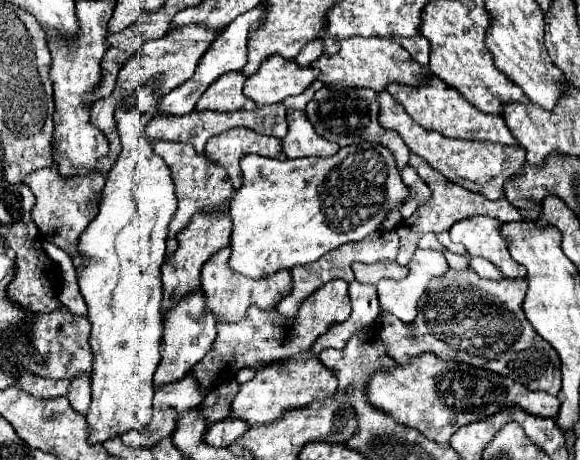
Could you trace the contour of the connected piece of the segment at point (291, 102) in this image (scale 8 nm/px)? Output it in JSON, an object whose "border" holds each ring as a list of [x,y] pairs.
{"border":[[[320,80],[314,81],[300,95],[287,97],[283,104],[286,109],[305,110],[306,105],[314,98],[316,91],[321,89],[324,84]]]}

